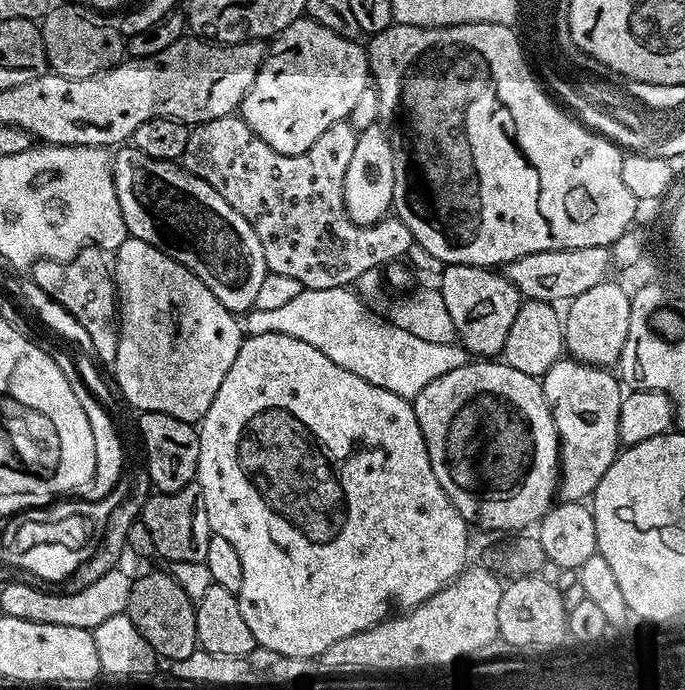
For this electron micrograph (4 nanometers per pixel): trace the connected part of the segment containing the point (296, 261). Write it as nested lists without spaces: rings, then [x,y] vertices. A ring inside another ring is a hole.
[[[233,114],[191,125],[182,167],[202,178],[202,182],[214,186],[214,190],[218,190],[218,194],[222,194],[222,198],[226,198],[226,202],[250,222],[254,234],[258,234],[258,242],[262,242],[269,272],[295,278],[301,289],[347,288],[355,285],[368,270],[403,261],[404,255],[414,248],[411,226],[395,214],[385,216],[377,224],[366,225],[355,224],[349,218],[344,205],[344,183],[346,168],[350,166],[350,158],[354,158],[357,137],[351,123],[335,124],[318,138],[318,142],[314,142],[314,146],[310,146],[310,150],[287,156],[278,154],[274,146],[266,146],[240,115]]]

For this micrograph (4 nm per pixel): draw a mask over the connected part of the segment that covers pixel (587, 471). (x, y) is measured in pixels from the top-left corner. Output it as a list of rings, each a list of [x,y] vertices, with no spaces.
[[[562,358],[554,362],[554,366],[550,366],[550,370],[546,370],[542,377],[544,397],[552,411],[560,439],[558,496],[563,503],[579,504],[587,501],[621,451],[618,410],[622,384],[610,373],[608,368],[597,368],[594,364]]]

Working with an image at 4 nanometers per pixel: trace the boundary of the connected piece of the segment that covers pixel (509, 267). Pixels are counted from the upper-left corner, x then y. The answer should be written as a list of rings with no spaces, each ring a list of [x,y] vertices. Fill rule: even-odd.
[[[582,246],[581,248],[563,248],[562,250],[542,250],[538,254],[526,254],[503,265],[503,275],[516,287],[524,300],[541,300],[547,304],[559,305],[560,300],[571,302],[578,294],[586,294],[590,286],[605,283],[607,272],[612,268],[612,254],[602,246]]]

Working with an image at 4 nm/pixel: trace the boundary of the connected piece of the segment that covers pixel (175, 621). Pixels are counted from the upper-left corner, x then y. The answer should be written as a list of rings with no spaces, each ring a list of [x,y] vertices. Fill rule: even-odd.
[[[167,571],[148,572],[132,581],[130,602],[126,613],[138,626],[142,638],[150,642],[157,657],[175,662],[194,654],[196,639],[196,605],[178,582]]]

